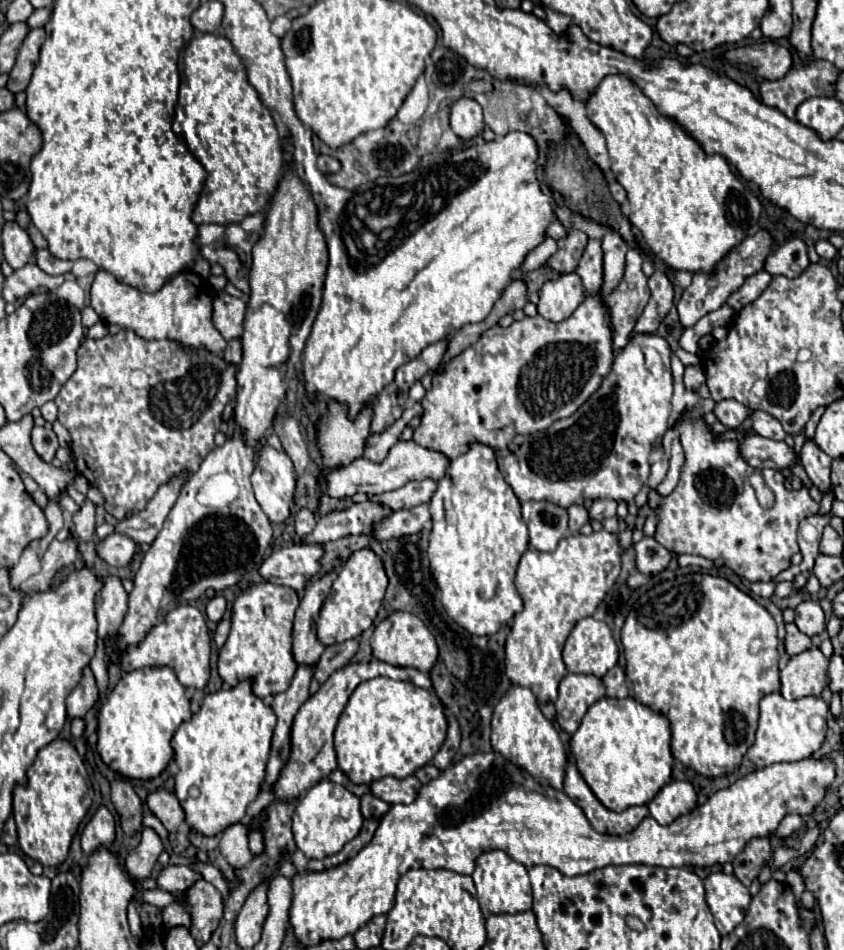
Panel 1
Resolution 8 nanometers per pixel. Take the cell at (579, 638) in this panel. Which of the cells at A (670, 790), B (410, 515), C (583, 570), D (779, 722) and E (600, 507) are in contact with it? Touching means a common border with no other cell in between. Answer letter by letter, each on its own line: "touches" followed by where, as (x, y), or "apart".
A: apart
B: apart
C: touches (566, 641)
D: apart
E: apart

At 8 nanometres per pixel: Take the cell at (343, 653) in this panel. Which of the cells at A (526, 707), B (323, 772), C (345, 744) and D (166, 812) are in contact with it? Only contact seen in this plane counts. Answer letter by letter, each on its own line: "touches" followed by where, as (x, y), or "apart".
A: apart
B: touches (333, 672)
C: apart
D: apart

